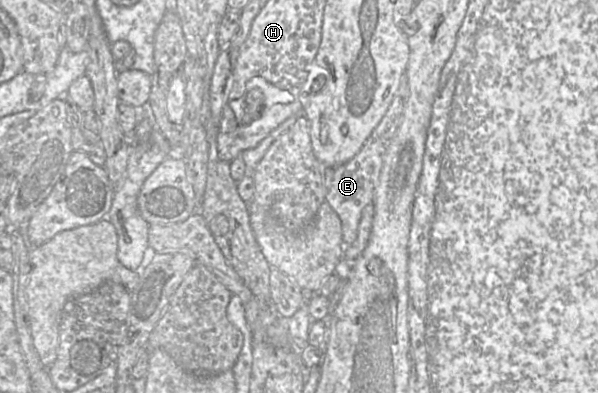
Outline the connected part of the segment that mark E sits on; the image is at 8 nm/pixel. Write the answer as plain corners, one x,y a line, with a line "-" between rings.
404,74
388,110
377,127
372,131
361,150
344,164
325,167
324,183
326,201
331,205
341,220
344,247
349,246
356,239
362,211
365,206
372,203
385,151
401,122
407,100
407,93
408,82
406,74

